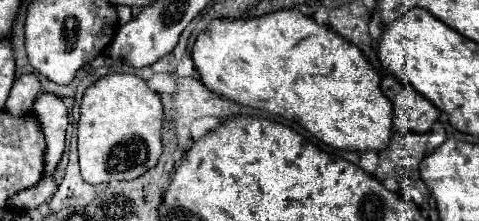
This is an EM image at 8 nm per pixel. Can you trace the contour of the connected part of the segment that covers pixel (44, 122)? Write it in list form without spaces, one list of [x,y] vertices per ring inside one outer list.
[[[40,93],[34,99],[32,115],[38,117],[38,125],[46,139],[44,149],[44,177],[54,175],[64,153],[64,137],[68,127],[68,111],[60,97],[54,93]]]

